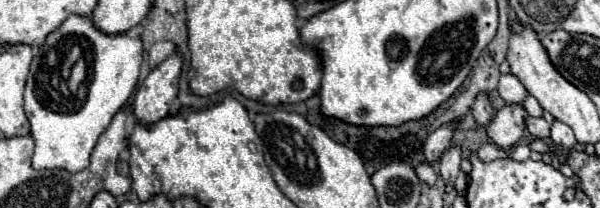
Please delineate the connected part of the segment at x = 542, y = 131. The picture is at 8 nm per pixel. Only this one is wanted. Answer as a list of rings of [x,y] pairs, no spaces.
[[[527,118],[527,130],[535,136],[535,138],[541,138],[541,140],[545,140],[545,138],[549,138],[549,128],[551,128],[551,124],[545,120],[545,118]]]

